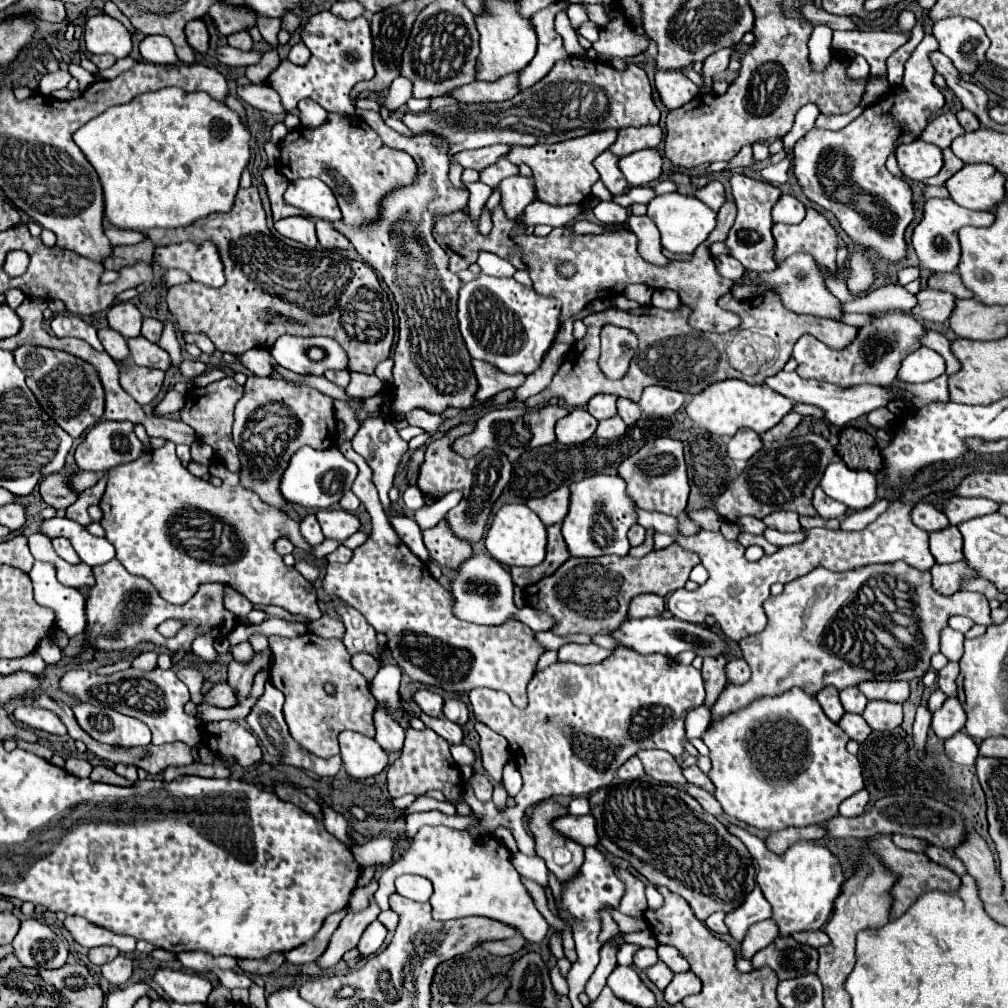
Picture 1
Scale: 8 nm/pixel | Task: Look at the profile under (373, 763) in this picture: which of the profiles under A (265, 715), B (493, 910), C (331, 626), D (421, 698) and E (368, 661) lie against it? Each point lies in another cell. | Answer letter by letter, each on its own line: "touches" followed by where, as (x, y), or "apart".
A: touches (341, 761)
B: apart
C: apart
D: apart
E: apart

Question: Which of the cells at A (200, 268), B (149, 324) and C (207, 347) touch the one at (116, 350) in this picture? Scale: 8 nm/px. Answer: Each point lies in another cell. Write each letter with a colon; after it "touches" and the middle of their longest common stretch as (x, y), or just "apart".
A: apart
B: apart
C: apart

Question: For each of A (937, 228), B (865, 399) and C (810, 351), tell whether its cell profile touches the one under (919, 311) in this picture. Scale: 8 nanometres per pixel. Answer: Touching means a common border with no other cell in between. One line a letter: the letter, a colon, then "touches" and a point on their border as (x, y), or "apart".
A: apart
B: apart
C: touches (919, 319)

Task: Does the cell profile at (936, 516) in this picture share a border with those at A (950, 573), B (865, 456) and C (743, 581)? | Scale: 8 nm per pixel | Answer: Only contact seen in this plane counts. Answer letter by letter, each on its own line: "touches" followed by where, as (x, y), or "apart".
A: apart
B: apart
C: touches (914, 523)

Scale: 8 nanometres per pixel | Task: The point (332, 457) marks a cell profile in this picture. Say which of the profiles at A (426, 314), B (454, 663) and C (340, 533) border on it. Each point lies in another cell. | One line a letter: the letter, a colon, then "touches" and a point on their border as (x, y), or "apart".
A: apart
B: touches (356, 474)
C: touches (328, 508)

